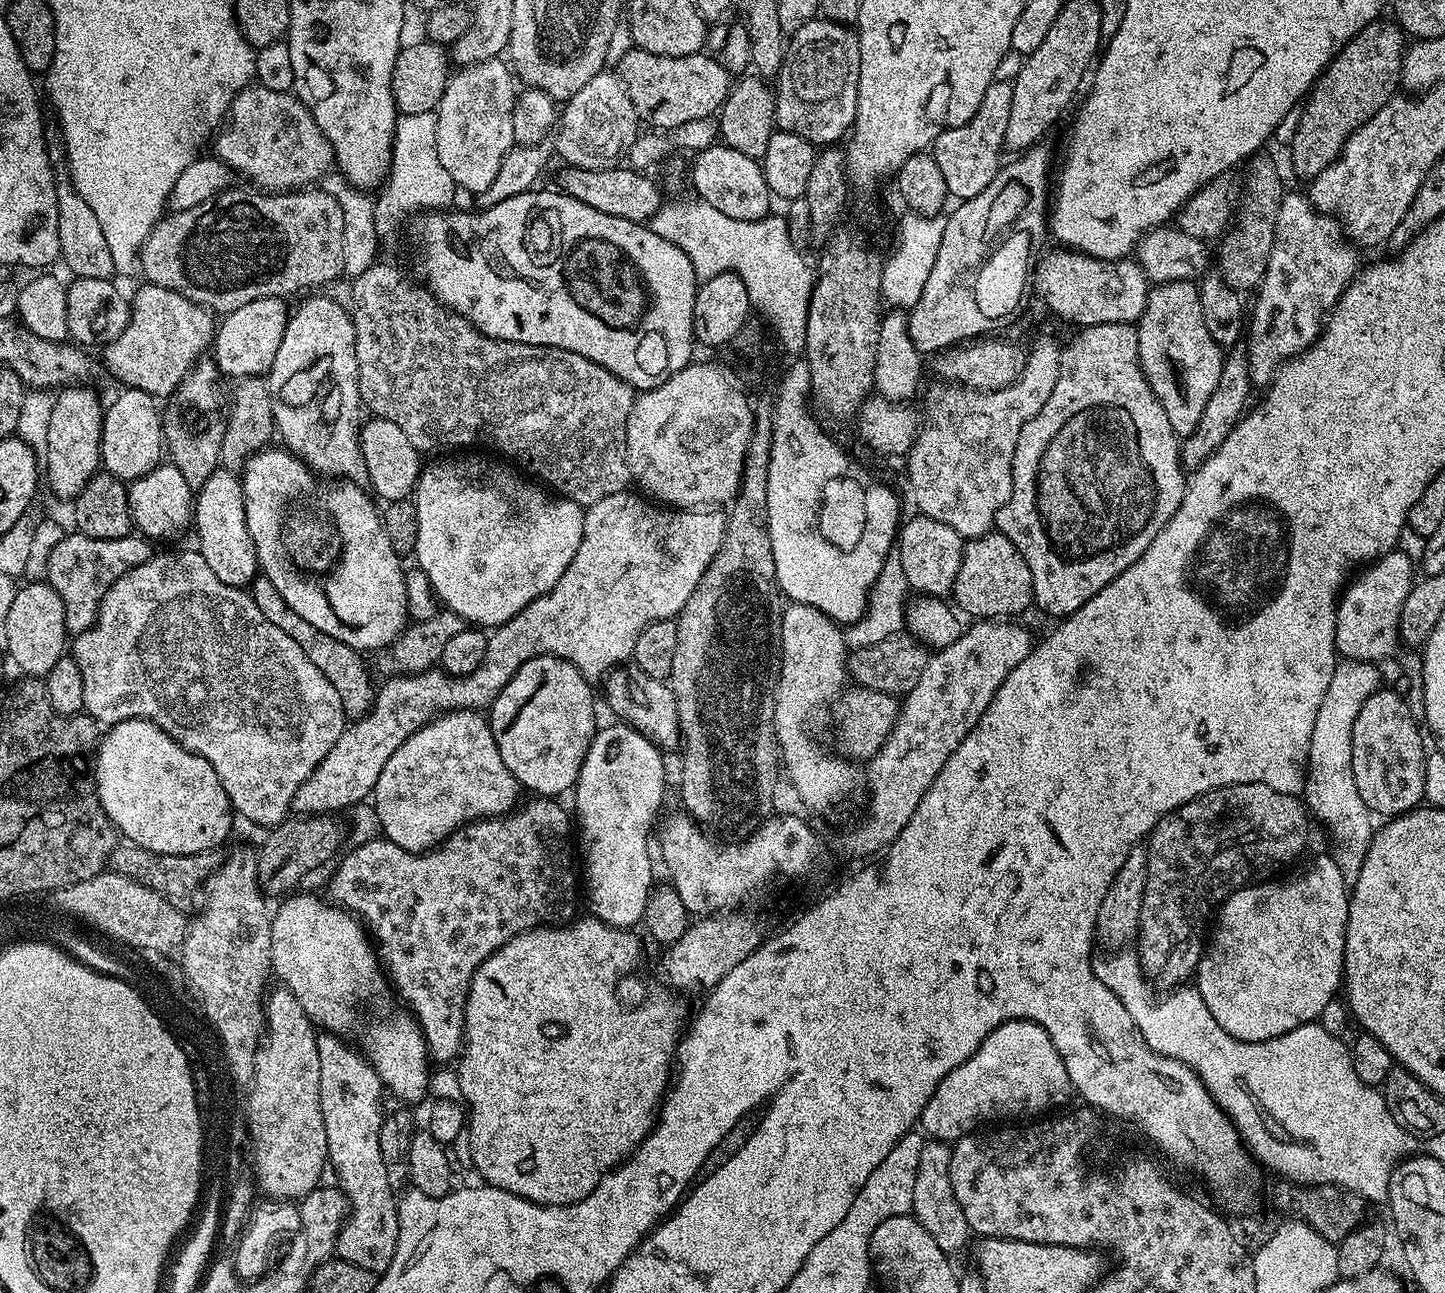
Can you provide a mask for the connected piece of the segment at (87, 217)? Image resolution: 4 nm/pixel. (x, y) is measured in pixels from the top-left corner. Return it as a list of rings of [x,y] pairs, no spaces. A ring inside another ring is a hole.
[[[56,126],[44,129],[44,140],[48,143],[48,157],[52,173],[56,176],[56,197],[58,198],[58,246],[62,264],[72,271],[73,277],[102,278],[112,280],[117,275],[114,258],[110,258],[110,245],[102,235],[102,225],[94,210],[82,199],[82,194],[74,190],[72,176],[68,173],[68,158],[64,155],[64,137]]]

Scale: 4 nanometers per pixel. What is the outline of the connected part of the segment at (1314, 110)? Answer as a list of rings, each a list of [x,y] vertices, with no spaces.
[[[1381,18],[1368,24],[1359,32],[1352,41],[1341,50],[1341,52],[1329,62],[1328,67],[1320,73],[1319,80],[1312,85],[1306,99],[1303,101],[1302,109],[1304,113],[1299,113],[1296,124],[1296,133],[1290,142],[1292,148],[1292,168],[1304,179],[1310,182],[1335,160],[1340,157],[1340,152],[1344,149],[1344,143],[1356,130],[1362,127],[1386,102],[1390,102],[1392,97],[1397,95],[1401,87],[1400,71],[1404,61],[1404,50],[1406,47],[1406,33],[1399,24],[1391,19]]]

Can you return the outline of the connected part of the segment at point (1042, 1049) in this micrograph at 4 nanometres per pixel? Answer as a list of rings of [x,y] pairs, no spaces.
[[[1011,1020],[1010,1022],[1006,1022],[1002,1026],[995,1028],[995,1030],[982,1042],[982,1046],[978,1046],[978,1050],[974,1050],[974,1054],[970,1054],[970,1058],[966,1058],[966,1062],[962,1062],[962,1066],[950,1070],[950,1074],[946,1074],[946,1078],[942,1078],[942,1082],[938,1082],[938,1086],[934,1090],[930,1102],[926,1102],[926,1106],[922,1110],[918,1124],[933,1141],[955,1142],[961,1140],[964,1136],[970,1135],[971,1132],[991,1125],[993,1122],[1011,1121],[1008,1120],[1011,1116],[1020,1116],[1024,1111],[1036,1112],[1032,1114],[1043,1113],[1040,1111],[1042,1111],[1048,1103],[1058,1103],[1067,1092],[1070,1092],[1070,1085],[1068,1083],[1068,1075],[1066,1074],[1066,1066],[1062,1062],[1058,1050],[1054,1050],[1054,1042],[1050,1042],[1050,1034],[1046,1034],[1046,1030],[1042,1030],[1042,1026],[1038,1026],[1029,1020]]]

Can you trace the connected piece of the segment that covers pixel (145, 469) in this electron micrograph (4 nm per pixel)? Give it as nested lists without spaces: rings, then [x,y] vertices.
[[[127,388],[121,391],[116,400],[107,405],[101,428],[101,465],[105,471],[123,482],[133,482],[157,468],[164,454],[162,416],[156,410],[157,401],[148,392],[137,388]]]

